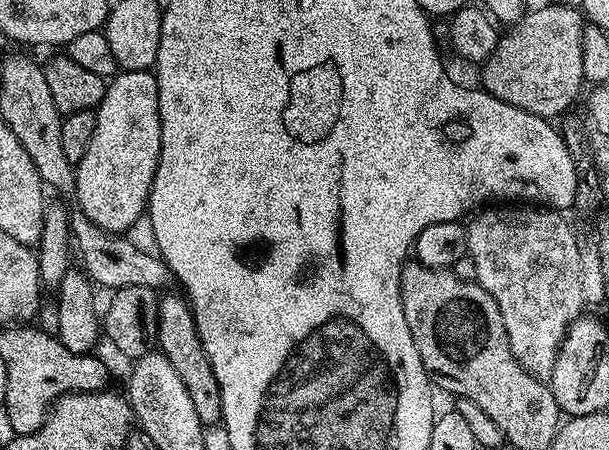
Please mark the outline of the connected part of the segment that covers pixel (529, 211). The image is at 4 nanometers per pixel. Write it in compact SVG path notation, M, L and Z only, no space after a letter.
M490 206L479 211L473 217L475 220L469 221L466 230L465 251L475 263L476 282L488 290L492 298L496 298L514 357L520 366L524 366L524 370L528 370L528 374L545 381L549 381L556 366L558 351L567 330L584 312L582 252L578 249L573 226L562 216L565 215L561 211L545 206Z

